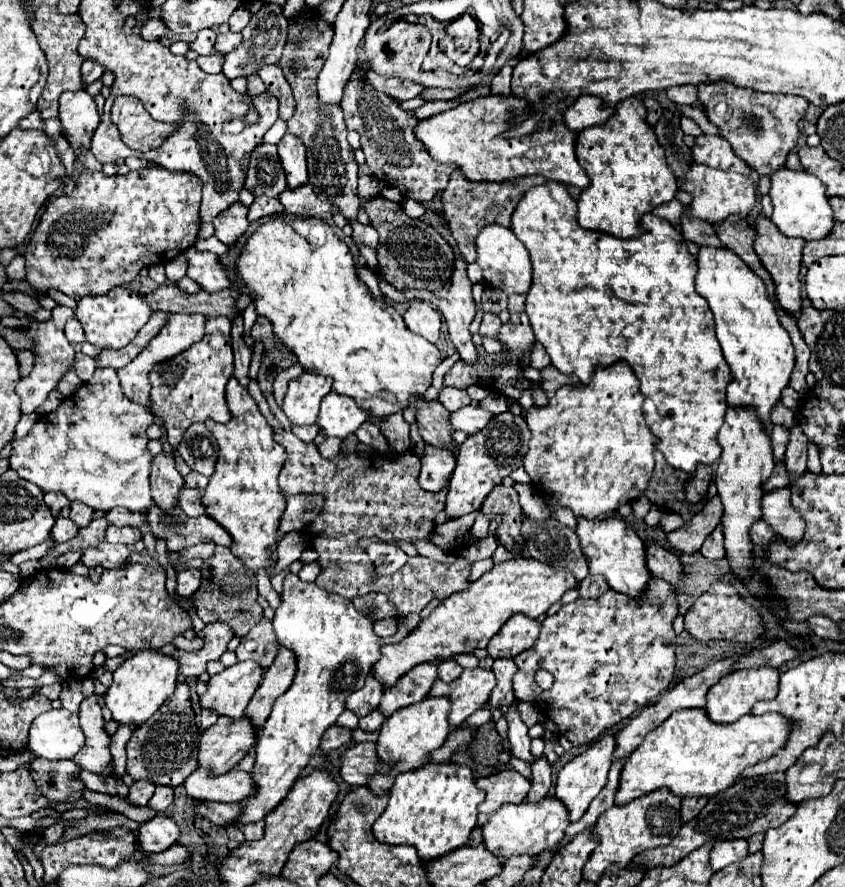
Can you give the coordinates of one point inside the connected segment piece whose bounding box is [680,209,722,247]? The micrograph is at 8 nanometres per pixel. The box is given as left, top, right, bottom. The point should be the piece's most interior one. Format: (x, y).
(696, 230)

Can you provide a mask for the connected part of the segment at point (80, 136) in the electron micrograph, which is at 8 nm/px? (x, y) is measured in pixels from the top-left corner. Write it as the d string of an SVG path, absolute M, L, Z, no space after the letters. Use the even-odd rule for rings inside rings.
M64 91L60 95L60 121L72 145L90 145L100 123L94 99L84 91Z

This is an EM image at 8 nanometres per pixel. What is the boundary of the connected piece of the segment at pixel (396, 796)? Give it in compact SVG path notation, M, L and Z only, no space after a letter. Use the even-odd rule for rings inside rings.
M428 763L416 771L396 775L388 807L376 819L372 831L380 843L414 845L420 859L430 861L468 843L478 821L478 805L482 801L484 791L476 787L468 765Z

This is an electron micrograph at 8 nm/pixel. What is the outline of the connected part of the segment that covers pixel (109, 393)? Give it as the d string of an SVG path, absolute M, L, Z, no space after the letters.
M112 367L96 369L94 377L86 381L74 395L70 395L56 411L40 417L40 421L32 427L28 437L14 439L14 449L10 455L10 467L26 481L36 483L44 493L56 491L64 493L70 501L78 499L92 509L108 511L112 507L126 507L130 511L146 511L154 507L150 487L148 487L148 471L152 455L146 449L148 437L146 429L154 423L154 415L132 403L120 387L118 371Z

